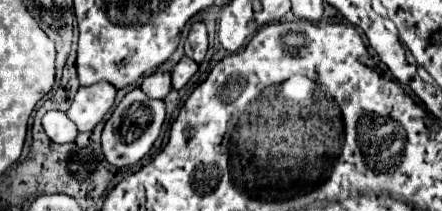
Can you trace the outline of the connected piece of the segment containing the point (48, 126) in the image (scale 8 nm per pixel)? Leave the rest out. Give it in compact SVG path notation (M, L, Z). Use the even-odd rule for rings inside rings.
M49 111L43 115L43 129L53 143L69 143L77 137L75 123L61 111Z

